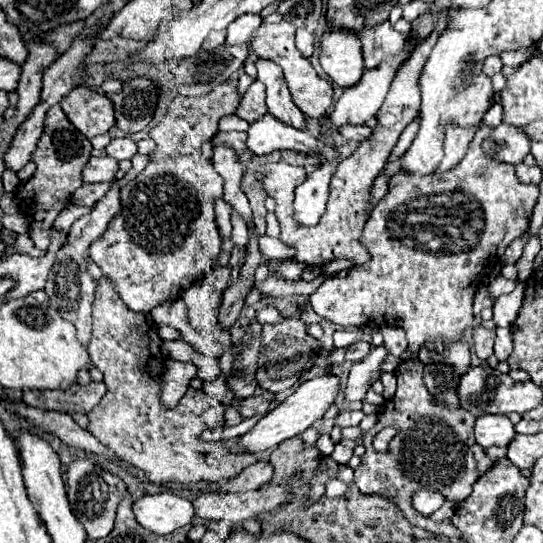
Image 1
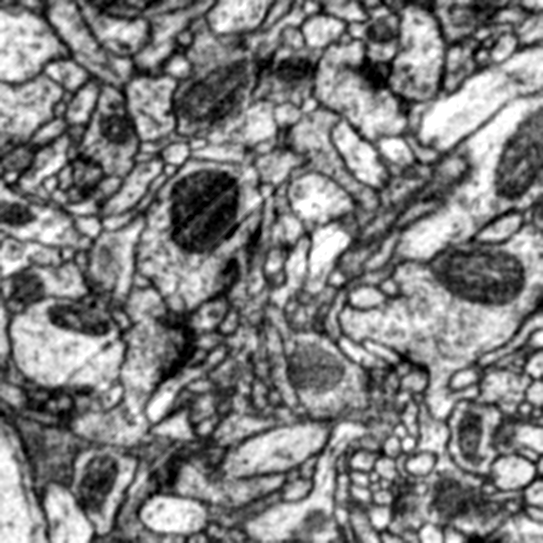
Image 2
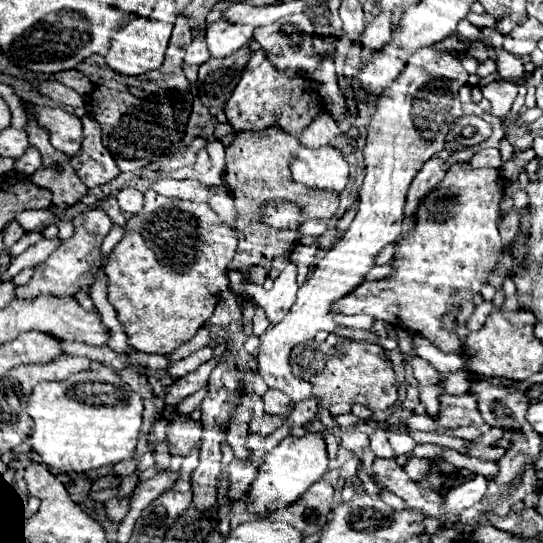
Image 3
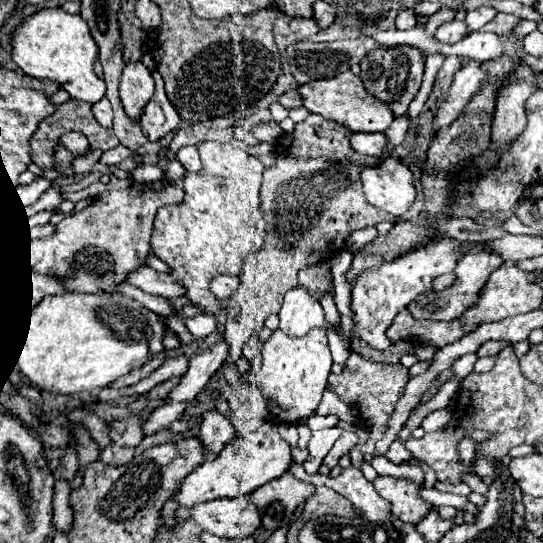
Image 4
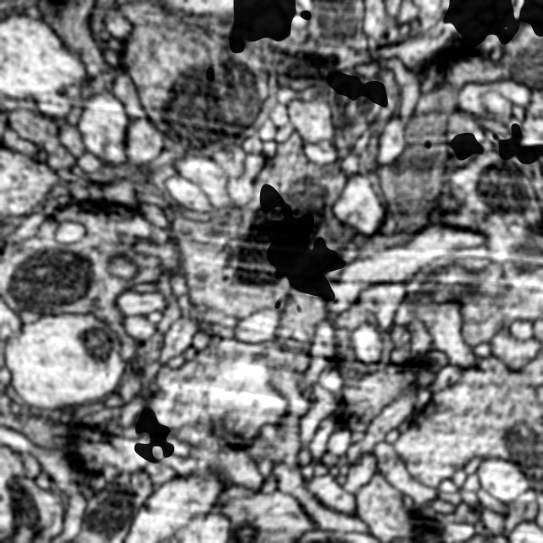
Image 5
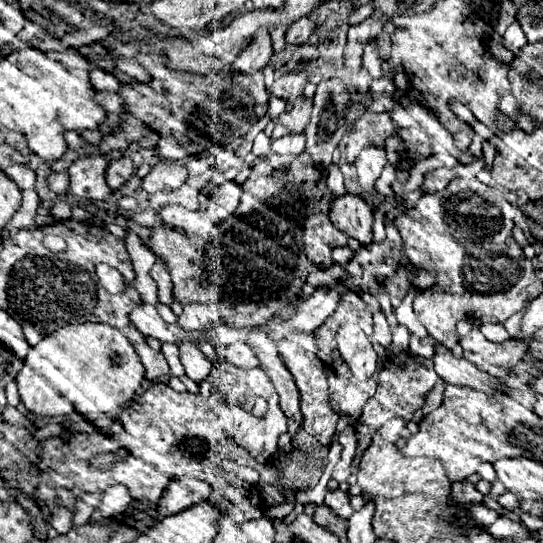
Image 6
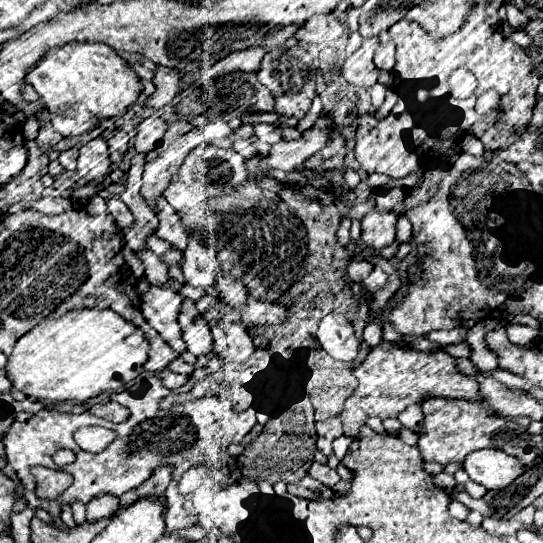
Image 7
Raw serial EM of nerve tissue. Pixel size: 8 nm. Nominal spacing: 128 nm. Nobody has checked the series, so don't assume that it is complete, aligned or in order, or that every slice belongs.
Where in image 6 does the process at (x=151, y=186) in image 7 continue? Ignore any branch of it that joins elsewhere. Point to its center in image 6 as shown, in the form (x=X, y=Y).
(x=276, y=232)

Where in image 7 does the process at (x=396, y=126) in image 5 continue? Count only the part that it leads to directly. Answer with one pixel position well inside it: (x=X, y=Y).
(x=393, y=200)

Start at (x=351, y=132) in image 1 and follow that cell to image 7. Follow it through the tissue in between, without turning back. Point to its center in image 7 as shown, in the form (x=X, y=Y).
(x=271, y=135)

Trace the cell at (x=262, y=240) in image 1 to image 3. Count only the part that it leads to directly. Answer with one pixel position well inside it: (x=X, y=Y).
(x=278, y=301)

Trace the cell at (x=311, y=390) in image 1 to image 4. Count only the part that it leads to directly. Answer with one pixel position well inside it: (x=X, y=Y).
(x=246, y=463)

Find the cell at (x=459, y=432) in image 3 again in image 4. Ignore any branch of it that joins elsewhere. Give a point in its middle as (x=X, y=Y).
(x=474, y=481)

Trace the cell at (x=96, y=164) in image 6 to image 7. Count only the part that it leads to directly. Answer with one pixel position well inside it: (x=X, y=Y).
(x=94, y=158)

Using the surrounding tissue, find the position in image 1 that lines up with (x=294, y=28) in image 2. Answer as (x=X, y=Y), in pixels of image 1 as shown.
(x=218, y=17)

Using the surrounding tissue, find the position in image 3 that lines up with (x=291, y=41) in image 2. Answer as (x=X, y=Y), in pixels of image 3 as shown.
(x=197, y=67)

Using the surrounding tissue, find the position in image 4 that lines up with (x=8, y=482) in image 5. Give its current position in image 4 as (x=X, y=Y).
(x=10, y=471)

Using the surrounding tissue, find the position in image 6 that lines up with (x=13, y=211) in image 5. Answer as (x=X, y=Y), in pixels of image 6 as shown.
(x=0, y=230)

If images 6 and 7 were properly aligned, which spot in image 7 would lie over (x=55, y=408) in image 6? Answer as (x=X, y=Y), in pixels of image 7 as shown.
(x=44, y=396)

